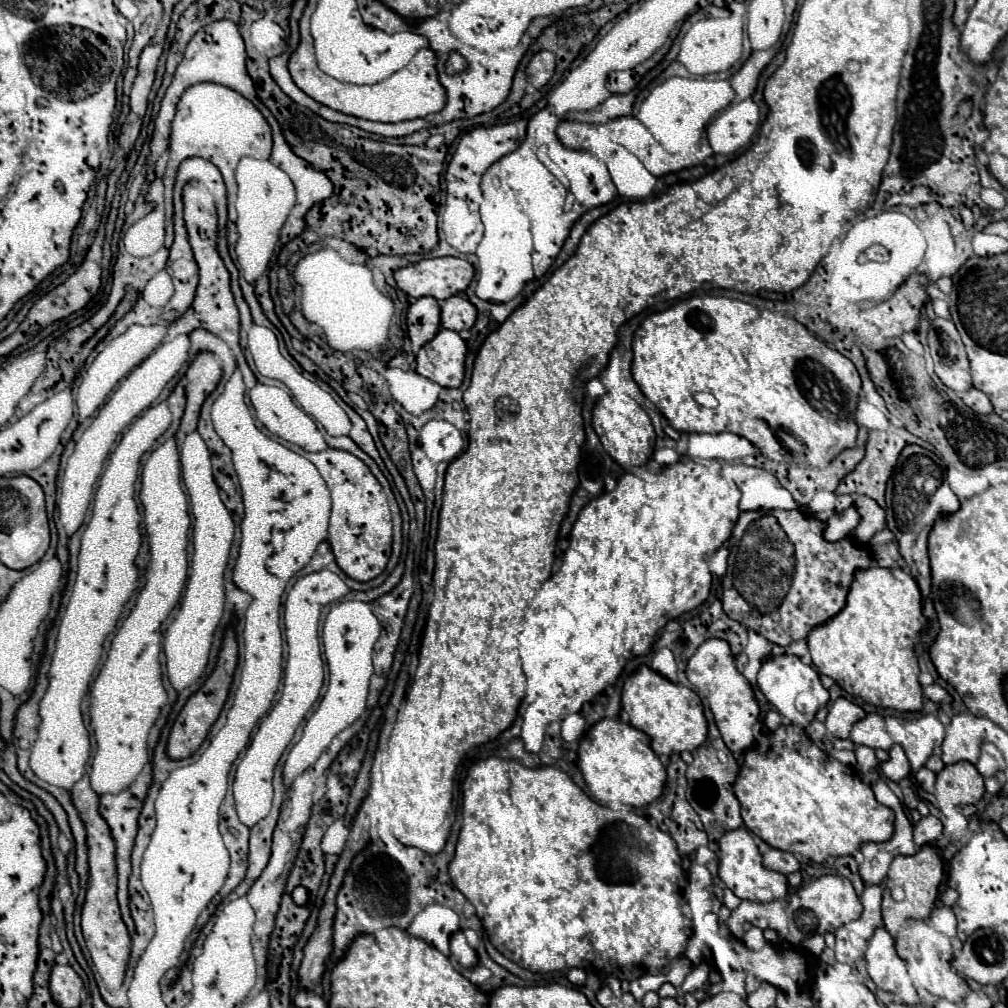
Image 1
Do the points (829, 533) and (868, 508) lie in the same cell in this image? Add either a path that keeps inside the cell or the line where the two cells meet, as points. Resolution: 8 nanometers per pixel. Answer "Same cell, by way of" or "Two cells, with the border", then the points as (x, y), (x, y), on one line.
Two cells, with the border (851, 537), (852, 531), (854, 531), (854, 529), (858, 526), (858, 523), (861, 519), (858, 510), (856, 509), (856, 506), (853, 506)

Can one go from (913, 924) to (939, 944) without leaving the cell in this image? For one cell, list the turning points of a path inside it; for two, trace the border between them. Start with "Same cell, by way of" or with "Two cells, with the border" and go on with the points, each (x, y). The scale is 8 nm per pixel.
Same cell, by way of (926, 933)

